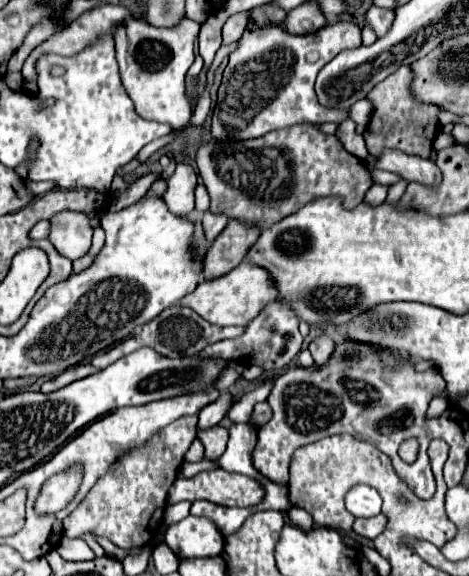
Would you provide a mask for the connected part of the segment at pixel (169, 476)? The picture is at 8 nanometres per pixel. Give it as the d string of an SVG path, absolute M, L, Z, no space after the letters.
M198 416L174 420L140 452L128 452L112 464L108 474L92 488L92 494L88 494L86 500L64 520L64 536L78 538L84 532L94 532L106 536L124 550L148 544L154 528L162 524L168 488L178 478L180 464L184 464L184 456L196 440L196 422Z

